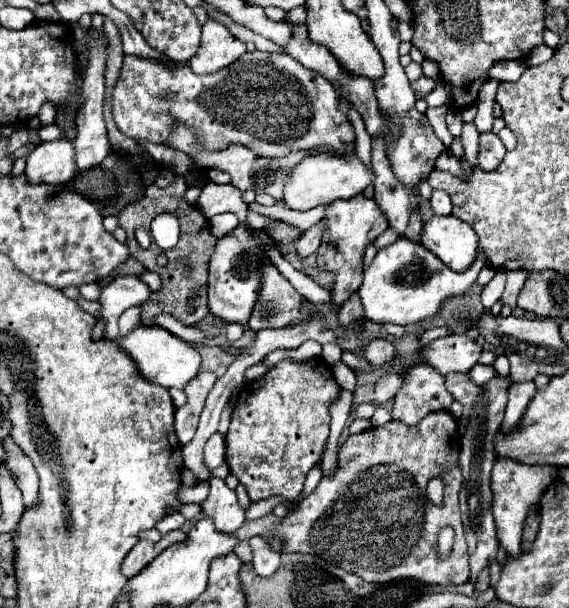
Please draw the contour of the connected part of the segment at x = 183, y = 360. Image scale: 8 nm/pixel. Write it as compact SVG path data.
M136 326L128 336L120 340L120 346L134 360L140 374L144 374L148 382L160 384L164 388L184 388L192 380L192 376L198 374L202 362L198 350L192 344L158 326Z

